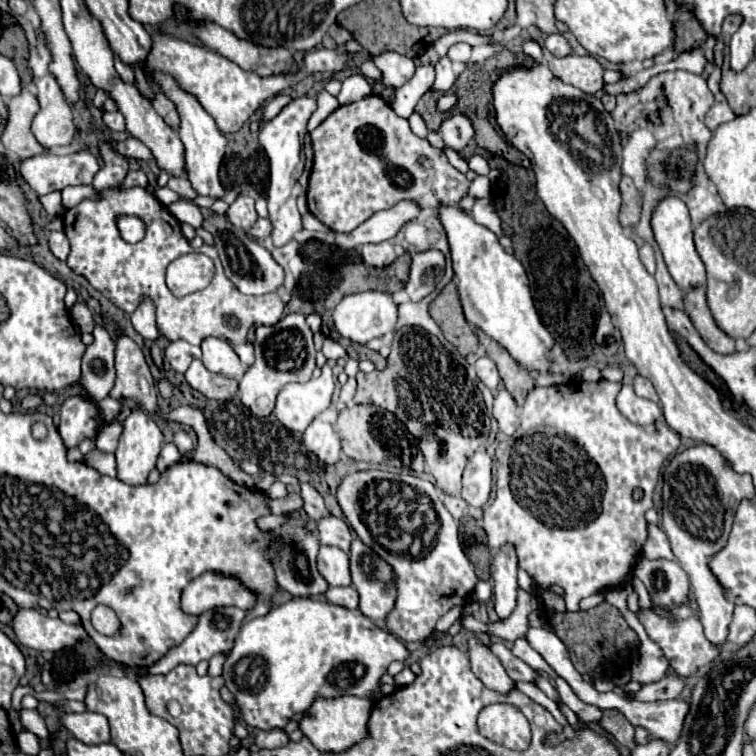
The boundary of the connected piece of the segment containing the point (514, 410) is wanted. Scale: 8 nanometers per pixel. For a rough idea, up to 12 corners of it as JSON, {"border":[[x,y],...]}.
{"border":[[510,392],[494,398],[494,418],[506,436],[518,430],[518,404]]}

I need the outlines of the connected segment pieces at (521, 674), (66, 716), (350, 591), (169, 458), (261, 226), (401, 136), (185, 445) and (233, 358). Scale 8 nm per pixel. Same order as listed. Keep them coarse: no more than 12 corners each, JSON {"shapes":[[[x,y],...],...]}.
{"shapes":[[[490,644],[514,682],[536,684],[538,672],[504,644]],[[58,712],[60,726],[84,744],[110,742],[96,712]],[[328,586],[324,598],[332,604],[358,608],[358,592]],[[162,450],[156,470],[164,472],[178,462],[178,450]],[[258,218],[248,230],[248,236],[256,238],[271,252],[272,230],[268,218]],[[380,96],[310,136],[308,208],[350,232],[470,180]],[[186,432],[174,434],[182,456],[192,456],[194,442]],[[202,342],[202,364],[236,380],[246,372],[232,346]]]}

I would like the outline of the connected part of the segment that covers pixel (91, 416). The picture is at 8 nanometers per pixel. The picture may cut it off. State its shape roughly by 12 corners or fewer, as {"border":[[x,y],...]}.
{"border":[[88,398],[60,406],[60,434],[68,448],[94,438],[100,412]]}

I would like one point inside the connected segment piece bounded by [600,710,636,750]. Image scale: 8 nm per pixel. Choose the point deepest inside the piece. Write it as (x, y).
(613, 722)

